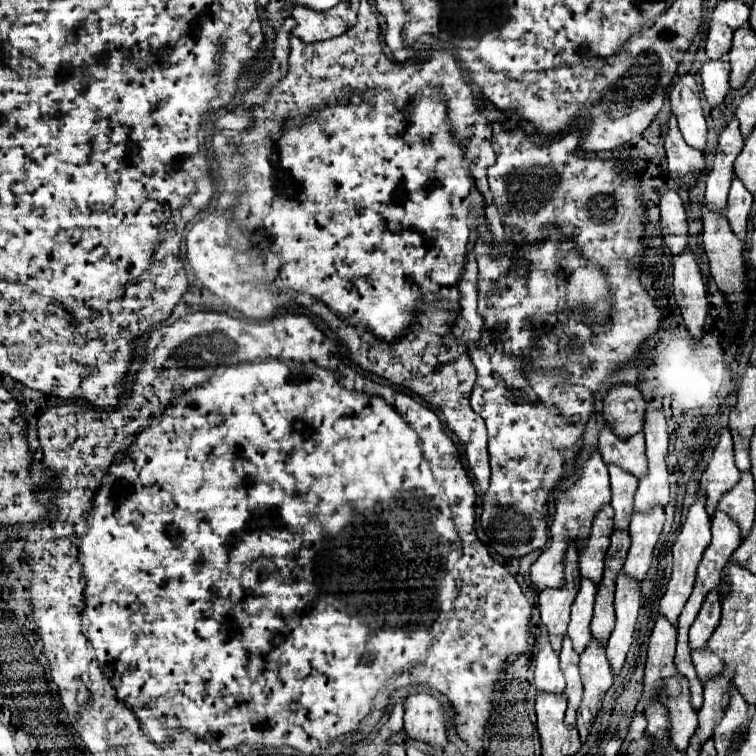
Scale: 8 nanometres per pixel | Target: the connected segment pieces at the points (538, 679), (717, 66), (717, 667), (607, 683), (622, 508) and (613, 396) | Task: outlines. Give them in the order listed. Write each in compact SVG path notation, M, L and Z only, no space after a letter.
M546 627L540 629L536 639L534 685L538 693L564 693L564 675L558 667L558 655L550 647Z
M724 59L718 61L708 61L702 67L702 87L704 87L704 95L706 101L716 107L724 101L726 93L730 91L728 85L728 77L730 77L730 63Z
M706 647L692 651L692 661L694 661L694 667L698 671L700 681L706 681L706 679L710 679L710 677L714 677L714 675L718 675L722 671L720 657L710 653Z
M592 639L586 651L580 655L580 673L582 673L582 685L584 685L584 699L578 709L576 729L584 743L600 711L602 697L612 687L612 669L606 661L606 649L596 639Z
M608 465L608 471L610 471L610 487L612 487L612 507L616 511L614 527L628 529L630 517L634 513L634 493L638 487L638 479L634 479L634 475L622 471L616 465Z
M618 385L604 397L604 419L610 429L620 437L628 439L642 431L646 401L640 391L630 385Z

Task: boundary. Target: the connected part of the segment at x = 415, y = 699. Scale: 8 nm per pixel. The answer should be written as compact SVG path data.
M416 693L404 701L404 733L410 739L430 743L434 747L446 745L446 729L442 705L426 693Z

